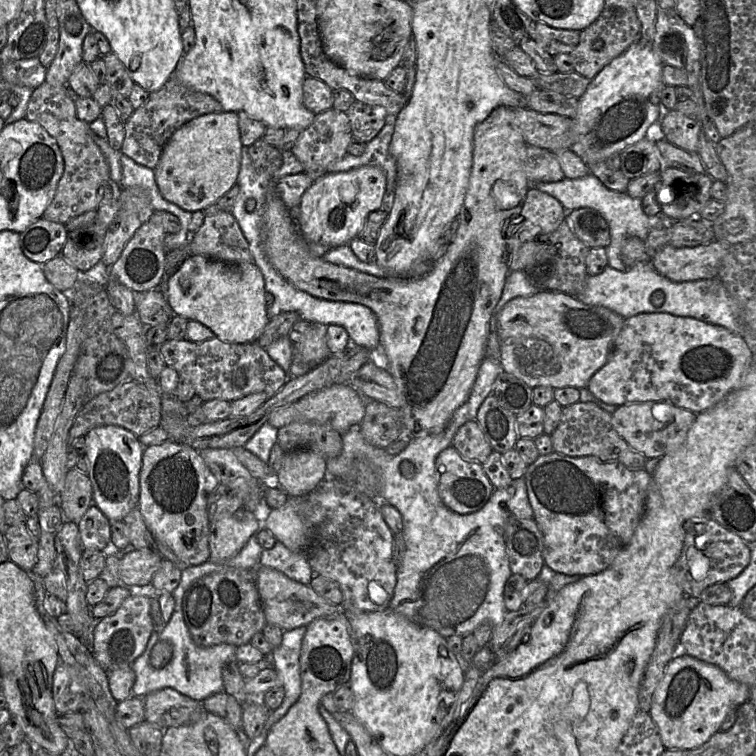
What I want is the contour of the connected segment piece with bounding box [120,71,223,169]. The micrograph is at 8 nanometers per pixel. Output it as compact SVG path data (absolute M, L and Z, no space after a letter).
M173 71L165 84L149 93L147 102L134 110L125 122L125 137L120 151L136 163L155 169L166 142L178 128L198 116L222 110L222 105L214 97L184 85Z

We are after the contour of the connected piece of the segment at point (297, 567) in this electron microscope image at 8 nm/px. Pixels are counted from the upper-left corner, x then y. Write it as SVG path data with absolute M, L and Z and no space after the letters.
M276 541L272 548L262 551L259 563L305 585L308 585L314 576L306 554L303 551L291 551L279 541Z

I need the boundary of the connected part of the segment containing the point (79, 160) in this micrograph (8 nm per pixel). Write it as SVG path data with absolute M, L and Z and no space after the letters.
M44 81L30 97L26 119L40 124L57 141L64 159L64 173L42 218L66 225L75 217L97 210L98 190L110 179L110 168L103 152L94 141L95 134L90 125L77 116L75 97L70 87L53 86Z

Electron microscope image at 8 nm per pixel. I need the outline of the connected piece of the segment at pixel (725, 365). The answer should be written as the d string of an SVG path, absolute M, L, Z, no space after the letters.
M643 313L624 320L607 362L586 388L610 405L665 400L699 414L743 385L753 356L753 342L724 327L668 313Z

